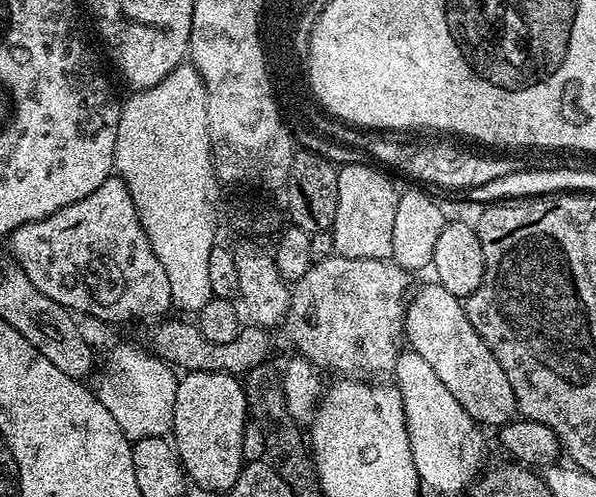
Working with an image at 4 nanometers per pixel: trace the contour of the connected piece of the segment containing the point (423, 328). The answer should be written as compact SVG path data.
M430 280L426 286L416 290L417 287L405 308L403 338L408 349L419 353L431 364L432 371L443 380L444 387L482 427L500 428L506 422L514 421L517 414L515 392L511 392L511 384L507 384L499 360L495 360L491 348L487 348L479 332L475 332L471 320L467 320L462 299L451 296L451 292L436 280Z

